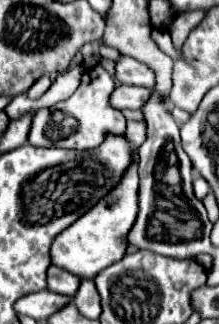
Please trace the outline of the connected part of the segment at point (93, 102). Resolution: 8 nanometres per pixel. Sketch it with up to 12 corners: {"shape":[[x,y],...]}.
{"shape":[[98,64],[64,102],[32,118],[30,144],[90,150],[124,136]]}

